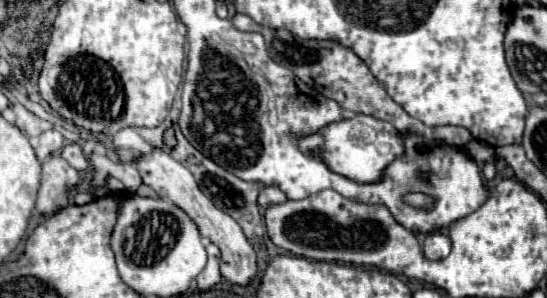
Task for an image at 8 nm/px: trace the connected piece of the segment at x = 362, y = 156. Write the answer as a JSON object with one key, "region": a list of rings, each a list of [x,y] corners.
{"region":[[[361,113],[351,119],[333,121],[321,127],[317,133],[299,137],[299,149],[307,155],[321,159],[333,173],[339,173],[357,183],[381,181],[385,169],[405,153],[403,137],[397,133],[397,129],[393,129],[393,125]]]}

